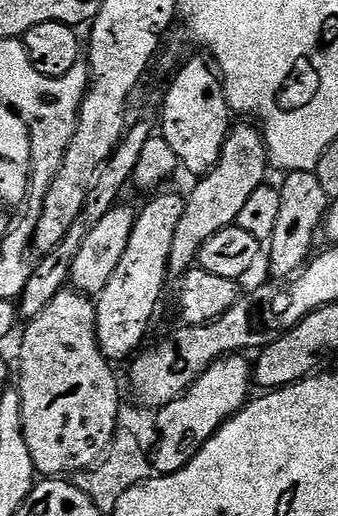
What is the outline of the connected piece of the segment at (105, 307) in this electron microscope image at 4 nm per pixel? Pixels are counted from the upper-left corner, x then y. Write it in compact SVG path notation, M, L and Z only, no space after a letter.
M181 193L158 194L148 199L146 207L137 211L132 236L128 236L128 248L124 248L124 256L120 256L120 264L116 264L112 280L108 280L101 294L97 295L94 331L103 356L111 364L119 364L126 357L129 359L143 345L141 342L150 330L154 309L170 278L168 256L172 256L172 239L176 236L176 224L180 224L185 207L186 199Z

